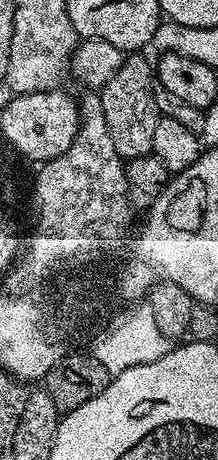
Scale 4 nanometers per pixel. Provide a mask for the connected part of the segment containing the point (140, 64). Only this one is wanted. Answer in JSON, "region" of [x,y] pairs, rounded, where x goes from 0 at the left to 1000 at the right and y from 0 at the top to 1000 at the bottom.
{"region":[[[647,117],[578,120],[528,152],[528,170],[491,178],[454,200],[472,230],[472,257],[491,257],[491,283],[528,309],[528,326],[560,343],[688,337],[711,309],[711,274],[743,252],[711,207],[711,148]]]}

